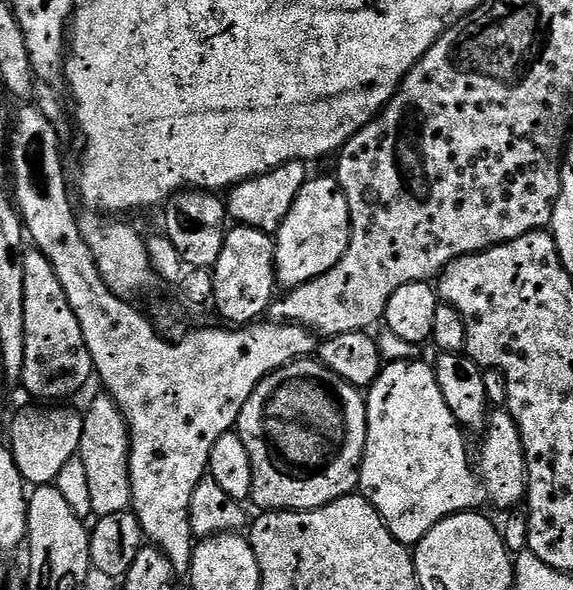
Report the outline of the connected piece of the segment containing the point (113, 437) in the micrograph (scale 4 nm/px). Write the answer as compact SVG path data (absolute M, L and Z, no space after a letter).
M100 393L91 403L91 408L83 415L83 432L77 456L85 465L85 477L89 477L89 498L93 500L93 511L100 516L109 513L121 513L131 505L131 482L129 481L129 453L131 452L131 436L127 433L127 423L119 406L106 393Z

